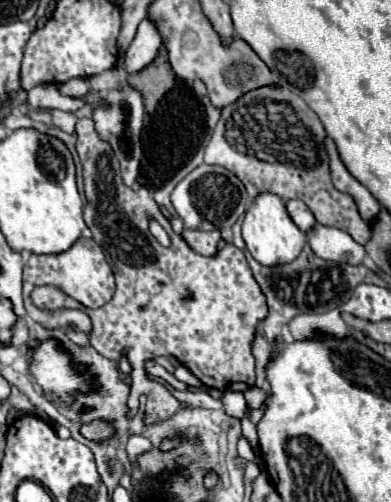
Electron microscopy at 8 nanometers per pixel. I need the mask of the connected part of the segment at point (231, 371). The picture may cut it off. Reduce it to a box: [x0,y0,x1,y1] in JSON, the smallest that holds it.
[76,118,266,423]

